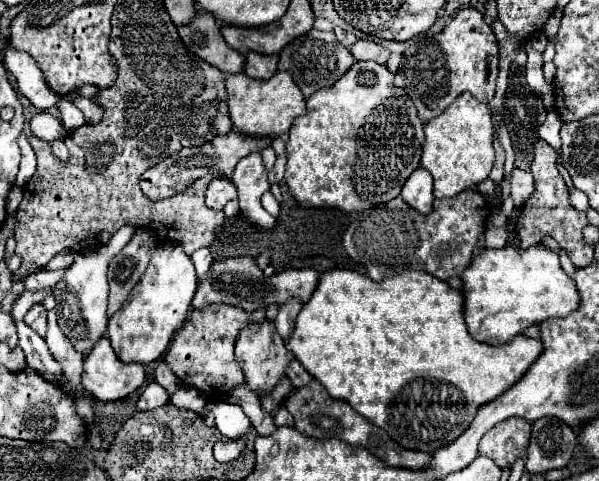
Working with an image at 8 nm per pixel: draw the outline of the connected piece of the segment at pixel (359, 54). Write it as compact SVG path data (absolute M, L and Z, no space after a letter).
M361 39L361 41L357 41L353 47L351 47L351 53L353 53L353 57L357 59L357 61L377 61L377 63L381 63L381 65L385 65L387 63L387 59L389 59L389 51L385 49L385 47L381 47L379 43L375 43L375 41L371 41L371 39Z

